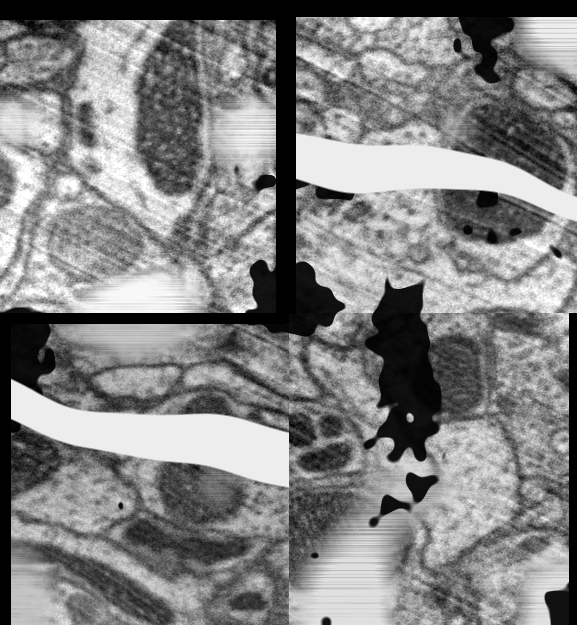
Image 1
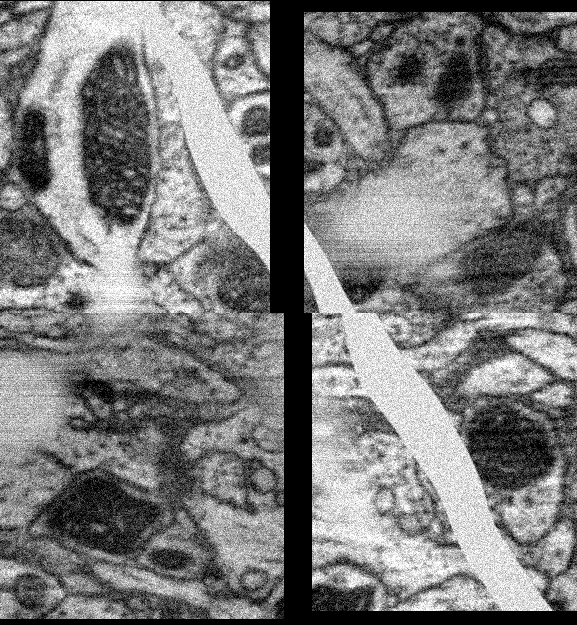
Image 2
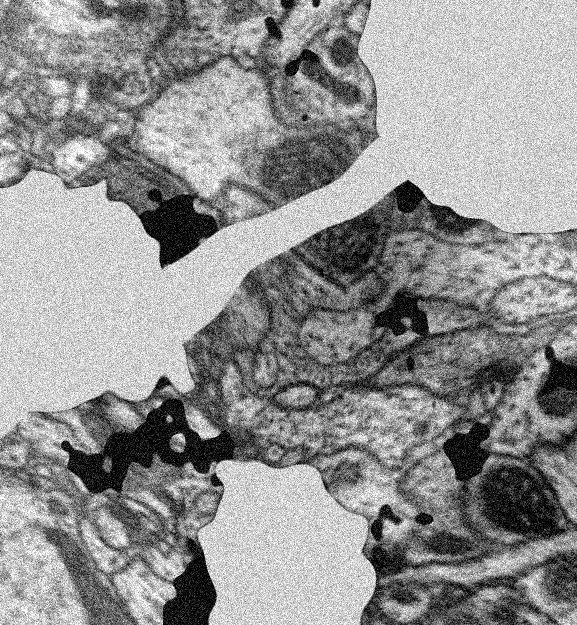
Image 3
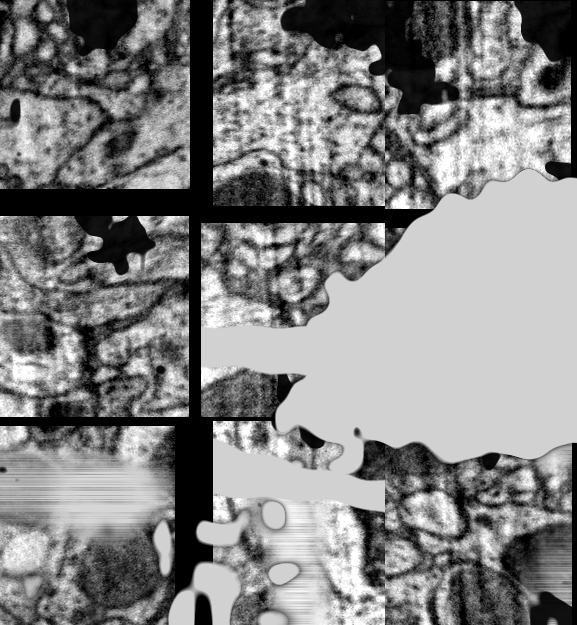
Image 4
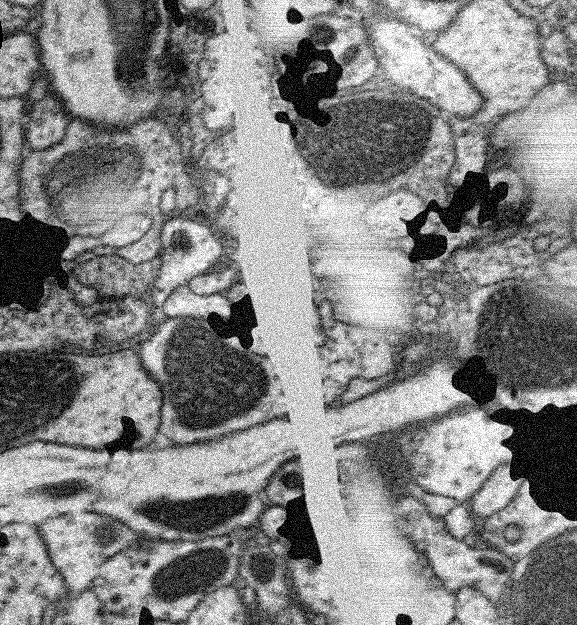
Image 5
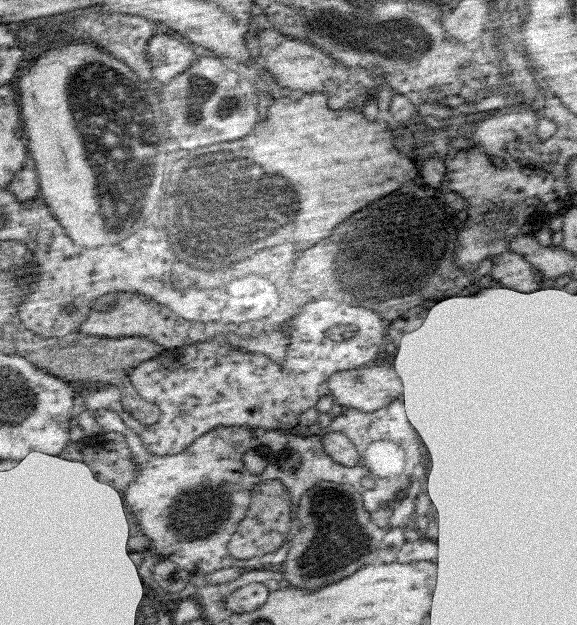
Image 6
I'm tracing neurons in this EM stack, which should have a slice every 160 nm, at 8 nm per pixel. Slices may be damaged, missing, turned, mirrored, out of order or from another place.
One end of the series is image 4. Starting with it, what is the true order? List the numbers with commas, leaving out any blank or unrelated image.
4, 6, 3, 2, 1, 5

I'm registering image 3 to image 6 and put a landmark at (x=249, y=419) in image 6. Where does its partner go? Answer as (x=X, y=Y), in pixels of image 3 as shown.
(x=334, y=457)

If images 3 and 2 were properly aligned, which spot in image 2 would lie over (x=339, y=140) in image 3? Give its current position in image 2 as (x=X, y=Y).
(x=195, y=212)

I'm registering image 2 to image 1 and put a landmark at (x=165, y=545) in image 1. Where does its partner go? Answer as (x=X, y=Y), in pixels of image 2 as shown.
(x=125, y=514)

